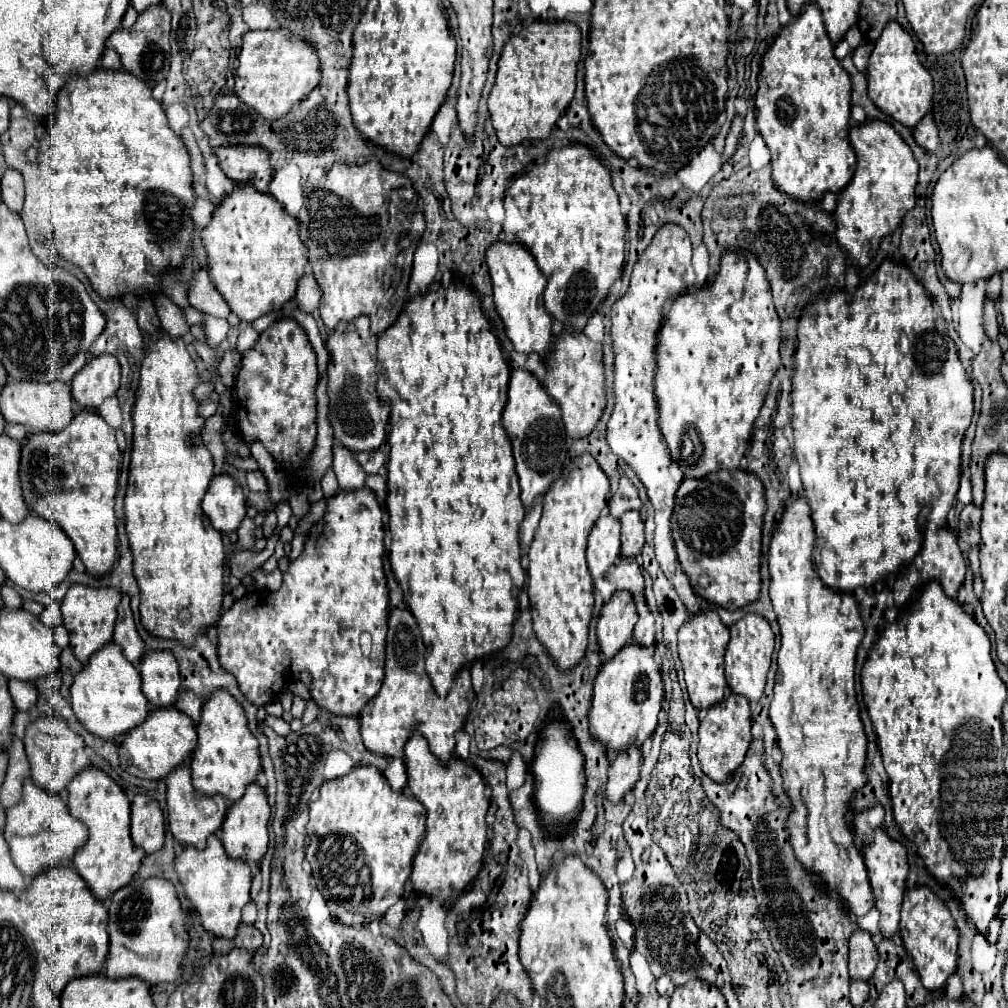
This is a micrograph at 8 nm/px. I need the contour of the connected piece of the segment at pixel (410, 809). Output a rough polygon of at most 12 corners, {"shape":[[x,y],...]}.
{"shape":[[377,767],[325,781],[307,861],[331,913],[397,903],[425,807]]}

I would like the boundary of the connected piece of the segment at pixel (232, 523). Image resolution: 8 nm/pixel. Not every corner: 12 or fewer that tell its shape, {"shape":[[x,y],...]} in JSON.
{"shape":[[215,475],[201,507],[217,531],[237,531],[245,491]]}

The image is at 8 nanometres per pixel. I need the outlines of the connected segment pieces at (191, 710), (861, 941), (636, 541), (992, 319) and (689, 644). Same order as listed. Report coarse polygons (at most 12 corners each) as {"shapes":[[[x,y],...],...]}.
{"shapes":[[[179,691],[175,707],[199,721],[203,699],[189,691]],[[863,929],[849,939],[849,977],[869,981],[877,947]],[[639,511],[621,517],[621,555],[633,559],[645,545]],[[985,297],[983,327],[989,339],[997,339],[999,323],[993,299]],[[705,609],[679,629],[695,709],[725,695],[729,629]]]}

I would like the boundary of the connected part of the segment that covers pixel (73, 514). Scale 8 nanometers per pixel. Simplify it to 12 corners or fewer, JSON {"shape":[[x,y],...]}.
{"shape":[[97,411],[29,433],[19,477],[93,577],[117,557],[121,453]]}

